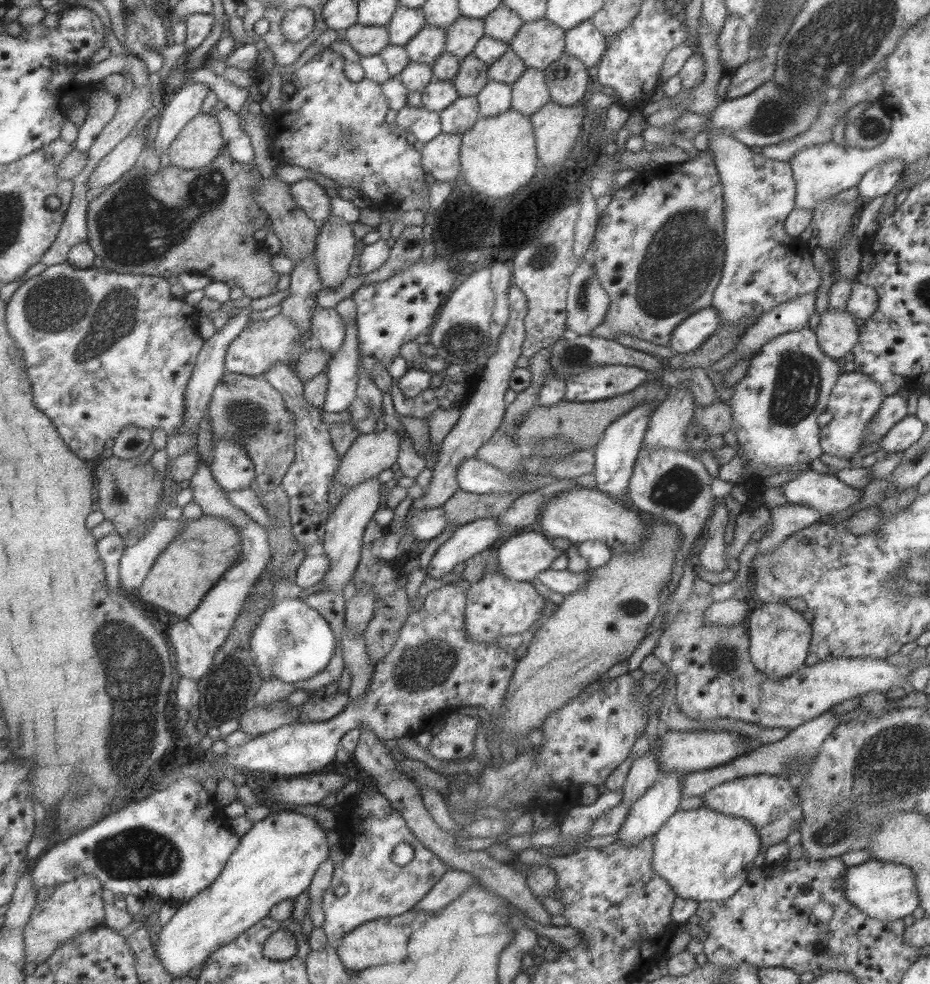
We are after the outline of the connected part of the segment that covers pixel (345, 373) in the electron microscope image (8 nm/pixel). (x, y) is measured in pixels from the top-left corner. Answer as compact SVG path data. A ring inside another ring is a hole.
M345 325L341 346L331 355L326 366L328 385L320 408L322 412L341 412L348 407L356 395L358 383L358 342L356 326Z

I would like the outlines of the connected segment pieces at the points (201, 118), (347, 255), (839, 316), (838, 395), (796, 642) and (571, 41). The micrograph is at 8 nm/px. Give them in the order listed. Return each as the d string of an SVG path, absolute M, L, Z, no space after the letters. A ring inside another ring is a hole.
M210 113L193 117L169 144L169 162L185 170L211 163L224 148L220 132L218 121Z
M331 218L317 228L314 258L321 289L335 289L348 276L347 268L355 252L352 224Z
M827 309L821 313L814 331L818 345L830 359L840 362L842 356L851 352L857 342L858 325L853 317L845 309Z
M855 370L852 372L842 371L830 390L826 406L828 412L831 413L831 420L819 431L822 452L846 460L856 458L856 452L859 450L860 442L866 433L866 424L876 414L883 397L885 397L884 392L881 392L880 386L871 380L870 376Z
M753 604L746 619L750 638L748 653L757 670L781 678L803 666L812 636L812 626L786 604Z
M590 19L564 31L564 52L579 59L586 67L595 66L605 52L608 36L601 34Z

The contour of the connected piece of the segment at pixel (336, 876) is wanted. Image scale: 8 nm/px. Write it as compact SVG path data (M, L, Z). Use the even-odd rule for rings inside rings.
M361 785L360 789L360 793L339 803L344 809L334 814L343 858L341 864L335 866L331 880L320 898L324 916L320 929L324 932L325 943L334 949L340 938L356 926L368 920L397 916L409 911L448 869L442 860L415 838L407 828L405 819L376 787ZM401 842L413 849L413 858L404 866L391 861L391 850ZM337 886L345 886L345 894L335 896Z

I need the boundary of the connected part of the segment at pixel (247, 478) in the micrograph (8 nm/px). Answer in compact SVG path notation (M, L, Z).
M226 438L213 440L211 454L213 457L209 468L222 491L247 488L254 480L254 466L239 444L232 444L232 440Z

